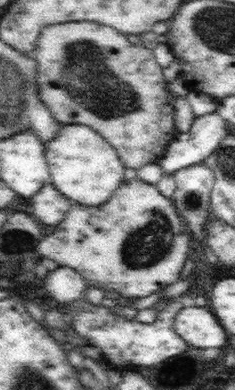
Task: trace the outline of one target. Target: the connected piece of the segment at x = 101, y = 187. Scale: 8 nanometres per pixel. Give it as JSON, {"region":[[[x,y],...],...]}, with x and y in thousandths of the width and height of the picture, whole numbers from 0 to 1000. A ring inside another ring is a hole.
{"region":[[[260,318],[234,351],[191,367],[191,405],[217,444],[217,469],[306,515],[366,528],[438,523],[528,459],[519,410],[502,390],[366,318]]]}

